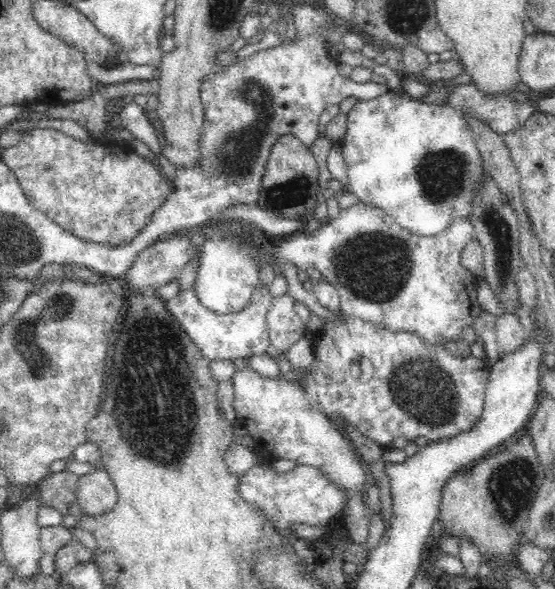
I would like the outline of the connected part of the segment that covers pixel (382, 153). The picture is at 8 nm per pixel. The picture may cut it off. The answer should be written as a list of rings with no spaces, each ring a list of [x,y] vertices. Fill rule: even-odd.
[[[387,91],[380,94],[380,97],[361,98],[358,103],[347,114],[347,133],[342,139],[340,145],[348,169],[348,177],[346,186],[350,187],[349,191],[356,195],[361,202],[368,205],[379,206],[384,213],[395,218],[395,220],[404,228],[415,235],[421,237],[435,237],[444,230],[449,223],[449,219],[453,216],[465,217],[469,219],[469,201],[473,197],[473,189],[476,189],[476,183],[482,179],[484,175],[485,163],[482,159],[480,151],[475,145],[475,137],[470,125],[460,113],[454,110],[454,107],[448,105],[434,105],[434,103],[420,103],[418,98],[412,98],[408,94],[398,96]]]

